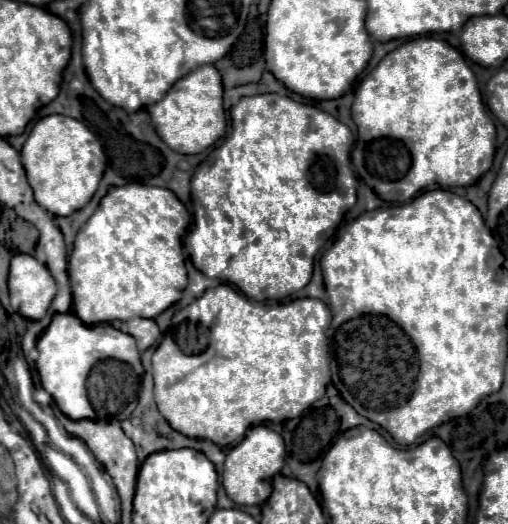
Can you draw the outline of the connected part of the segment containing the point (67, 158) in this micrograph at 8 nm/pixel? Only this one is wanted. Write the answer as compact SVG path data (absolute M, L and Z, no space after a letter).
M47 115L33 127L21 149L21 163L27 171L33 199L57 217L71 215L85 207L105 171L105 155L97 137L81 121L65 115Z

